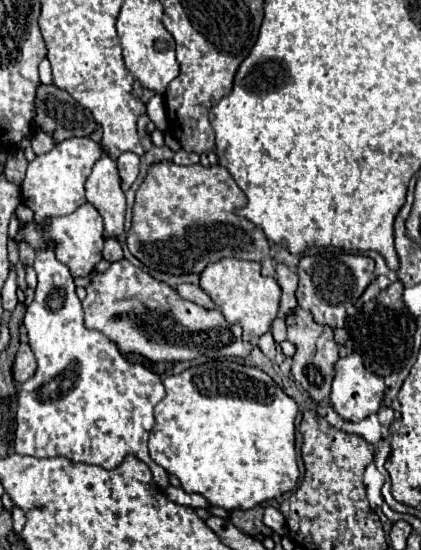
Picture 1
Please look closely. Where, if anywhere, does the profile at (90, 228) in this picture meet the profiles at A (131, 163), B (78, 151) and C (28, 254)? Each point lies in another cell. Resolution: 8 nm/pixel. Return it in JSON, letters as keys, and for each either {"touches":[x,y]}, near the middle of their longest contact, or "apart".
{"A":"apart","B":{"touches":[59,215]},"C":{"touches":[28,243]}}

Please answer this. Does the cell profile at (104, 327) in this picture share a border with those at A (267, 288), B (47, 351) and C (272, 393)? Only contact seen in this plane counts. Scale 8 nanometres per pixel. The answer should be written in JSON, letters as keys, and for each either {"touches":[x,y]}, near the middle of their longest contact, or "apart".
{"A":{"touches":[235,324]},"B":{"touches":[99,331]},"C":{"touches":[218,358]}}

